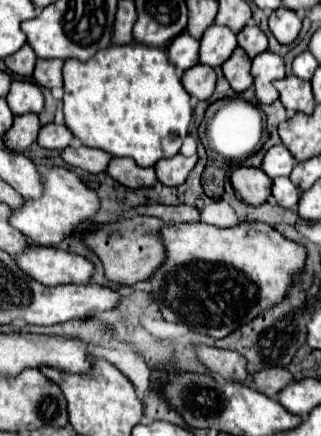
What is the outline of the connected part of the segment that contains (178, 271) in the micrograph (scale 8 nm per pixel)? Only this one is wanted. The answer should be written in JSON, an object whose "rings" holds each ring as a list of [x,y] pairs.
{"rings":[[[243,221],[235,227],[215,227],[207,223],[177,223],[161,227],[161,241],[165,245],[165,261],[149,277],[151,297],[155,299],[165,321],[183,323],[191,331],[221,339],[233,333],[237,327],[255,319],[265,307],[279,303],[285,297],[287,287],[295,273],[303,271],[305,249],[295,241],[283,237],[267,223]]]}

